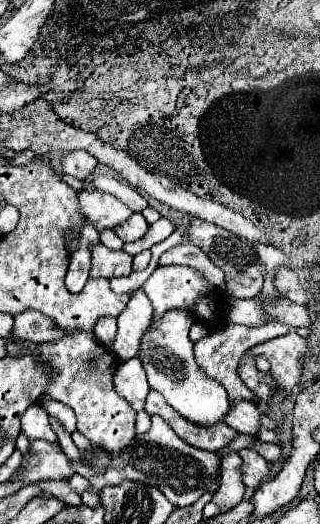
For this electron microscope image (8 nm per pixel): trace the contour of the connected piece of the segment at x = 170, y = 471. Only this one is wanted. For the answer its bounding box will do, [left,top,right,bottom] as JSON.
[71,415,219,507]

